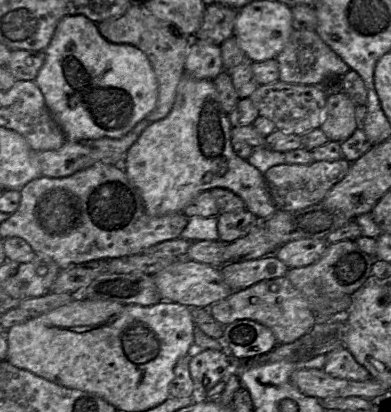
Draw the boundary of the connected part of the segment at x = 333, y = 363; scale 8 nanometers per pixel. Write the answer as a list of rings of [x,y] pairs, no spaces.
[[[346,347],[329,352],[326,359],[323,370],[332,377],[354,381],[366,381],[371,378],[368,370],[355,360]]]

